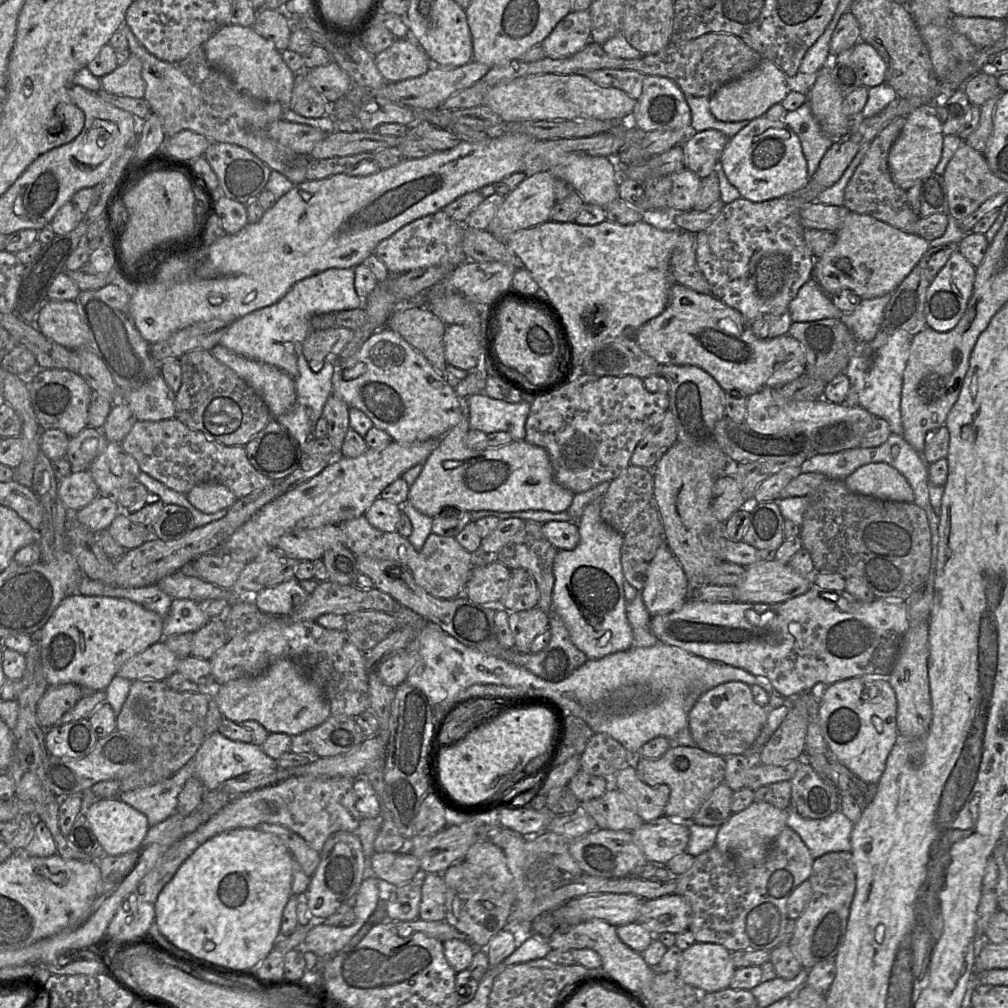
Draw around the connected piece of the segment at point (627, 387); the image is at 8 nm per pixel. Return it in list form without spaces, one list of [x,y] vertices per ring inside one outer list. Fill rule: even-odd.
[[[580,373],[567,384],[531,400],[525,441],[546,450],[556,482],[575,495],[618,478],[631,465],[630,459],[638,443],[653,425],[662,420],[668,408],[667,393],[647,391],[639,377]]]

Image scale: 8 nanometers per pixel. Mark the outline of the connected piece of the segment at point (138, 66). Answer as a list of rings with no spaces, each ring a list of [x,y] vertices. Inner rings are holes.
[[[130,53],[126,63],[101,77],[101,88],[110,94],[143,98],[145,82],[142,78],[142,62]]]

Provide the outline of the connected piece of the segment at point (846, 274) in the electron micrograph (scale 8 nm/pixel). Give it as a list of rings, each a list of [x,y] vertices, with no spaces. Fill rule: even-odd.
[[[849,211],[836,232],[834,245],[815,259],[813,278],[828,295],[843,289],[850,289],[862,300],[881,297],[892,293],[900,285],[928,249],[929,241],[915,233],[903,231],[870,215]]]

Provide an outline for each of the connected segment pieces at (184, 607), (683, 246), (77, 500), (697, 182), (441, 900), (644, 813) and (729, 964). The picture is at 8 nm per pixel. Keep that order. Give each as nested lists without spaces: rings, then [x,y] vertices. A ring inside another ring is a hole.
[[[173,599],[168,614],[163,618],[163,636],[169,637],[187,632],[195,633],[211,619],[200,609],[199,603],[190,599]]]
[[[678,231],[678,241],[670,259],[670,273],[673,282],[682,284],[696,292],[712,295],[711,286],[696,263],[696,235]]]
[[[88,470],[72,472],[59,481],[58,493],[69,513],[86,507],[100,495],[99,488]]]
[[[683,169],[671,174],[671,189],[668,211],[687,212],[693,210],[701,186],[701,178],[690,170]]]
[[[423,874],[420,876],[420,884],[419,918],[425,921],[445,920],[445,882],[442,874]]]
[[[628,764],[618,771],[611,778],[611,786],[628,796],[644,822],[653,821],[664,815],[670,788],[665,784],[657,786],[645,784],[639,778],[634,764]]]
[[[695,942],[683,950],[677,974],[699,992],[713,993],[726,989],[736,970],[730,954],[720,944]]]

